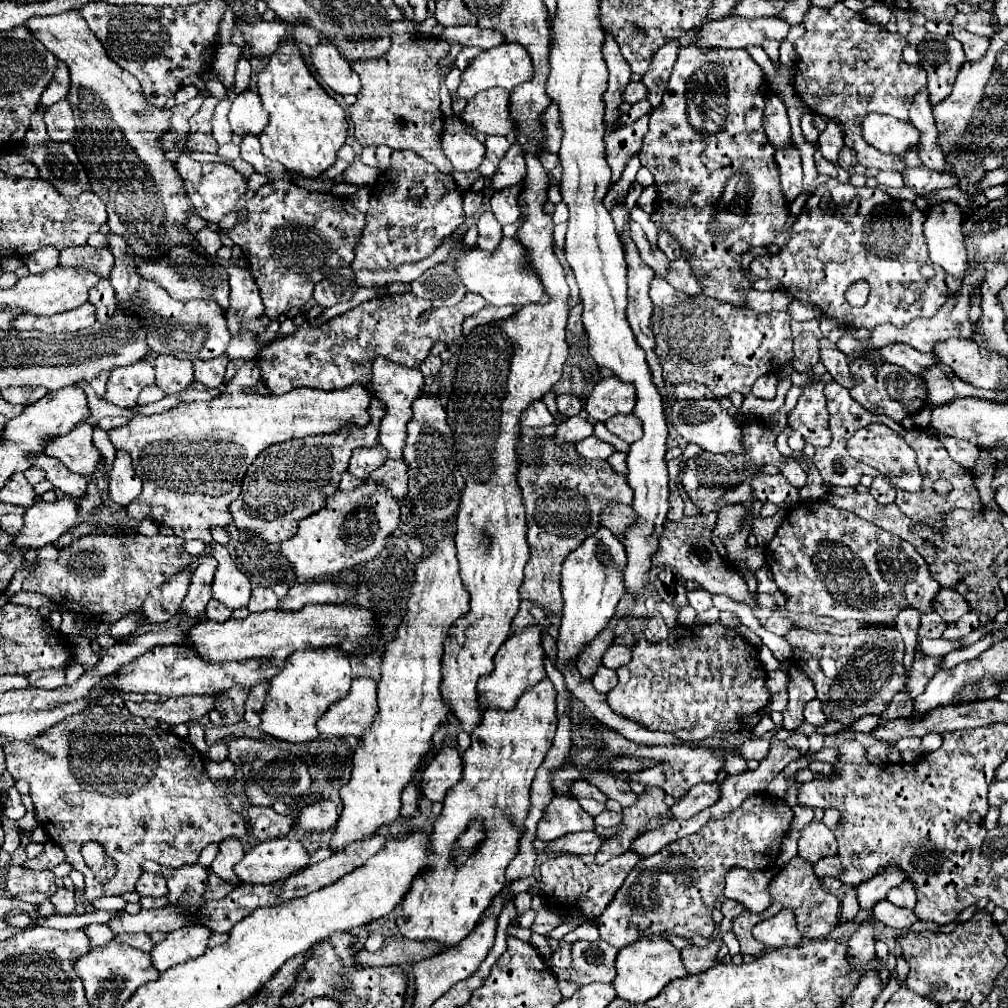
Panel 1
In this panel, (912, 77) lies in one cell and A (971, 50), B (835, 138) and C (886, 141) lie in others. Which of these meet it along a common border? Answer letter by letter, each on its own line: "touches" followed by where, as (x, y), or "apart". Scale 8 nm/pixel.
A: apart
B: touches (843, 128)
C: touches (868, 143)

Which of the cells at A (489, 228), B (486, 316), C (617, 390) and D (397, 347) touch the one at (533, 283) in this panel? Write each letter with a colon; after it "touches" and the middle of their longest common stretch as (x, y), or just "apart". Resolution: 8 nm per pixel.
A: touches (489, 250)
B: touches (503, 305)
C: apart
D: touches (478, 294)

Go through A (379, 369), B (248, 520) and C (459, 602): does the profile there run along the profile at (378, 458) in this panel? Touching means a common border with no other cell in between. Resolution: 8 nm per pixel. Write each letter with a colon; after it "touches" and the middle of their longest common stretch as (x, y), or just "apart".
A: touches (384, 449)
B: touches (354, 452)
C: apart

